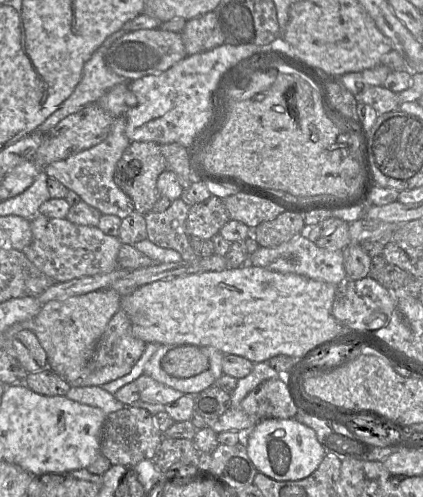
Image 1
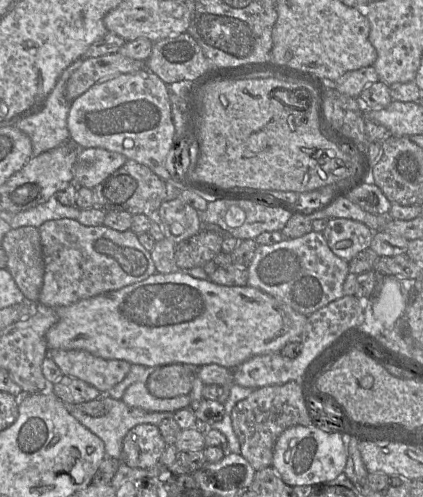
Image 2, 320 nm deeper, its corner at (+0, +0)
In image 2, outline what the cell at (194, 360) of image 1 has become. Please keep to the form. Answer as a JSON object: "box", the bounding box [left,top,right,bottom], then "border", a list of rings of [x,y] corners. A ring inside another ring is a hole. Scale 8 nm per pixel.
{"box":[147,363,198,399],"border":[[[183,363],[158,366],[147,380],[147,389],[151,395],[161,399],[188,395],[198,377],[198,368]]]}

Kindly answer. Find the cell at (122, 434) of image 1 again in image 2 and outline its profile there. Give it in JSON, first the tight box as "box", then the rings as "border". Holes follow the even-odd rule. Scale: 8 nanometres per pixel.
{"box":[119,424,167,468],"border":[[[139,424],[125,435],[119,460],[131,468],[157,467],[167,446],[158,426]]]}

